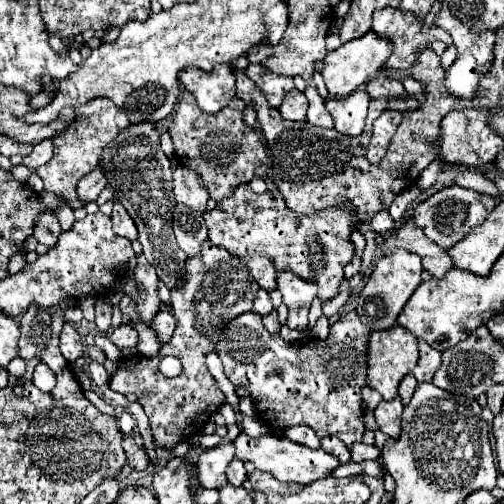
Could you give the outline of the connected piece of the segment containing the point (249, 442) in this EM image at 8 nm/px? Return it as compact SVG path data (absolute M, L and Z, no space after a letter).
M240 434L234 440L236 446L236 458L242 462L252 462L258 470L270 472L280 482L298 482L298 484L312 484L314 480L320 480L330 474L338 466L338 460L324 450L312 450L306 446L300 446L296 442L290 442L288 438L276 438L274 434L264 434L260 438L250 438L248 434Z

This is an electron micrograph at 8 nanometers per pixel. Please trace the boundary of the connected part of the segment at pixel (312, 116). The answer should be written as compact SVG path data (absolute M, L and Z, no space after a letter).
M310 84L304 90L308 102L310 102L310 108L308 108L308 116L306 120L314 126L322 126L322 128L334 128L334 120L332 116L326 112L324 108L324 100L322 96L316 92L316 88L313 84Z

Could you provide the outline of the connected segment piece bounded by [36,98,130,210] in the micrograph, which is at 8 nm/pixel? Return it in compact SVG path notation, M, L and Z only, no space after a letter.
M98 98L88 104L77 106L75 112L77 114L76 120L63 133L60 132L52 138L52 142L54 142L52 160L36 170L36 174L44 180L44 190L62 196L74 210L84 206L84 202L76 194L78 182L90 170L94 170L98 166L98 158L102 156L102 150L110 142L114 142L116 134L120 134L122 130L126 130L126 126L130 126L126 112L116 108L114 102L110 102L106 98Z

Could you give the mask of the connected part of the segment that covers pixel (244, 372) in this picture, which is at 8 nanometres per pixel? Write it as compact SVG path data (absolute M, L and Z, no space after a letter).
M246 312L224 328L220 336L220 344L216 346L216 352L224 364L224 374L234 386L244 386L250 390L252 400L256 404L258 414L262 416L262 422L270 428L290 428L296 424L310 426L320 438L324 436L338 436L346 448L350 448L354 442L362 440L364 434L364 410L362 410L362 398L360 390L366 386L366 342L368 342L370 328L364 326L358 320L356 312L348 312L346 316L332 322L330 336L326 340L316 340L316 346L308 344L292 344L282 340L278 334L272 334L264 328L262 316L254 312Z

